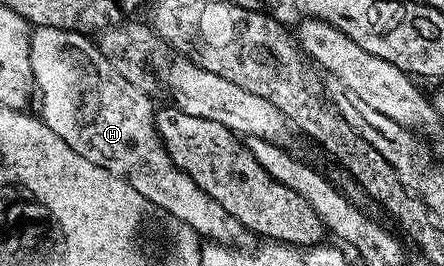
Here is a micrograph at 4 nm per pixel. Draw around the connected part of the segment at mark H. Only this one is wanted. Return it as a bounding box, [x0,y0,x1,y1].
[29,26,247,247]

